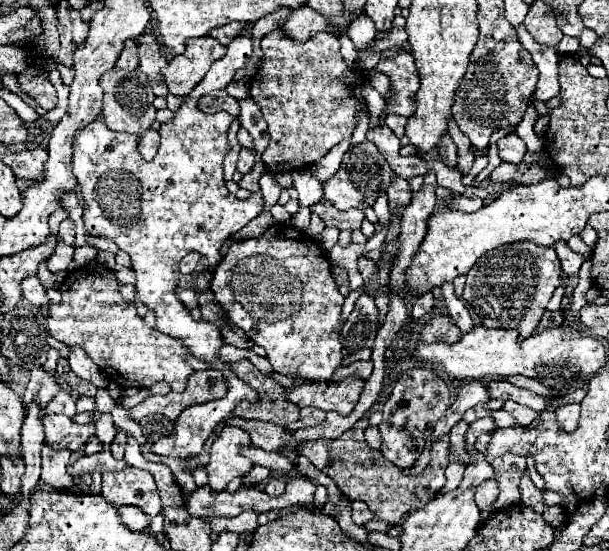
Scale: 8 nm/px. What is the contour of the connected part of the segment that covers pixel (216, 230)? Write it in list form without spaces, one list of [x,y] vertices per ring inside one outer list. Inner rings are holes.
[[[247,25],[243,33],[227,45],[227,53],[215,61],[215,65],[211,65],[203,81],[199,81],[199,85],[185,97],[185,103],[175,117],[161,125],[159,151],[155,159],[145,161],[137,151],[137,137],[129,133],[113,133],[107,129],[103,117],[97,117],[93,123],[81,129],[73,143],[73,173],[85,201],[85,229],[95,237],[115,241],[121,251],[129,253],[133,271],[137,275],[137,297],[151,311],[155,311],[157,329],[165,335],[181,339],[193,357],[209,363],[211,369],[221,371],[227,383],[225,397],[181,411],[173,431],[151,445],[151,451],[157,455],[177,459],[197,457],[213,429],[231,419],[241,401],[259,401],[257,391],[241,381],[229,363],[217,357],[217,351],[223,345],[221,329],[207,321],[195,321],[189,315],[189,309],[175,295],[175,287],[179,283],[179,261],[189,251],[197,251],[215,267],[221,261],[221,243],[233,233],[241,231],[247,221],[261,213],[263,207],[261,192],[251,194],[249,199],[237,199],[225,187],[223,159],[231,149],[227,131],[233,117],[229,113],[209,115],[197,107],[203,95],[225,89],[235,71],[245,67],[251,53],[253,37],[251,25]]]

